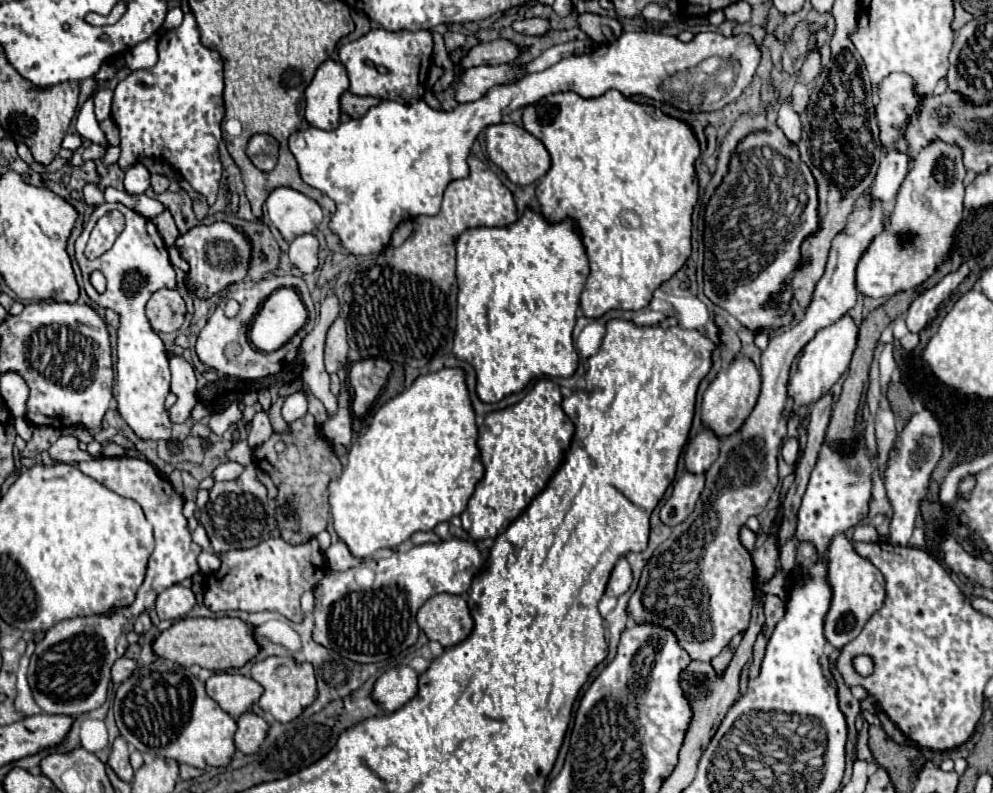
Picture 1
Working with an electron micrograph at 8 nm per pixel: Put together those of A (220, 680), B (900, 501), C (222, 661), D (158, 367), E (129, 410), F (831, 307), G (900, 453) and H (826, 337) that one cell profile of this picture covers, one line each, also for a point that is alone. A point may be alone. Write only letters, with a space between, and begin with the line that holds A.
A
B G
C
D E
F
H

